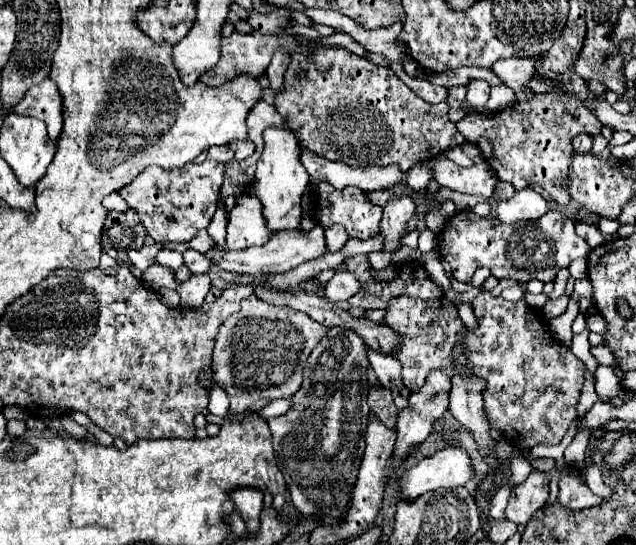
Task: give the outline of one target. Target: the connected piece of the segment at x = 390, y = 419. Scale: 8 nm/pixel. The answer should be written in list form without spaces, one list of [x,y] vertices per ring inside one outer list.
[[[382,385],[380,387],[370,387],[368,405],[370,405],[372,415],[376,415],[386,427],[390,427],[392,431],[396,431],[398,409],[394,405],[394,397],[392,397],[392,391],[390,389],[386,389]]]

